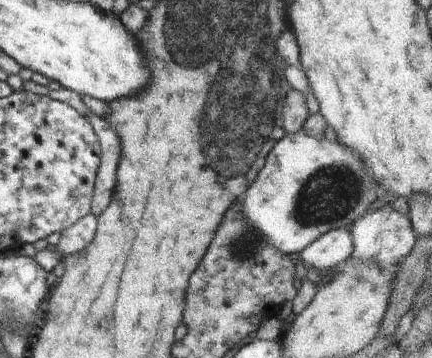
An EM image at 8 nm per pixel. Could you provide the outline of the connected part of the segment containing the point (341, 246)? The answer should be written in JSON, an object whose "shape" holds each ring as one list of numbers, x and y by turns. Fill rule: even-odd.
{"shape":[[346,227,337,228,322,234,315,242,306,246,300,253,300,260,307,267,330,272,330,269,345,262,354,252,351,232]]}

